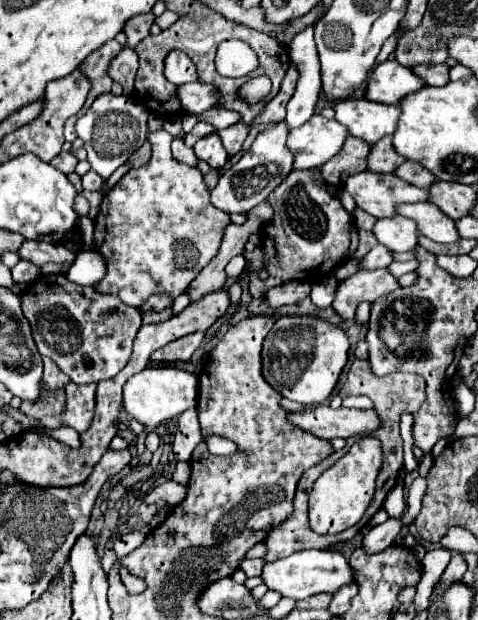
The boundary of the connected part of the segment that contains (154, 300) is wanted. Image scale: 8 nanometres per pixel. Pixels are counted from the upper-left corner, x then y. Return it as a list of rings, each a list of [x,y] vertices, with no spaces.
[[[154,294],[150,300],[146,300],[146,306],[142,306],[142,312],[146,312],[146,310],[162,312],[162,310],[170,308],[172,302],[174,302],[174,300],[170,298],[170,294]]]

